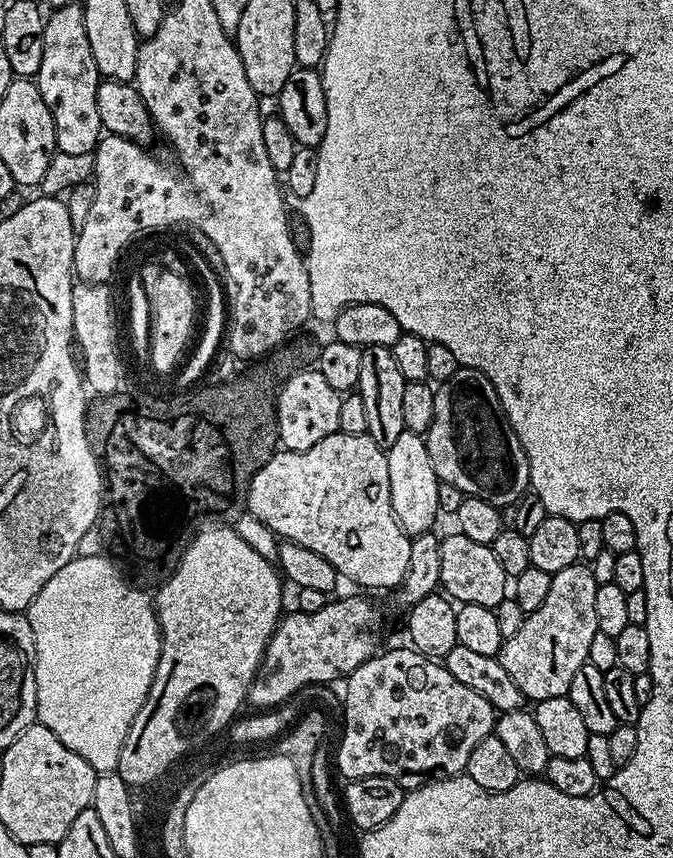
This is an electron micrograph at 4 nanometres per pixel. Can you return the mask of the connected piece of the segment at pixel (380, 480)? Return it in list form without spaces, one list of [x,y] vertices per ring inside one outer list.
[[[339,431],[322,438],[322,442],[318,442],[318,446],[310,446],[310,450],[302,450],[301,452],[277,451],[276,455],[270,458],[270,462],[266,462],[266,466],[262,466],[262,470],[258,470],[258,474],[254,474],[252,484],[248,488],[246,508],[262,522],[266,522],[266,526],[270,526],[270,530],[275,532],[281,541],[289,540],[298,546],[306,546],[306,550],[314,550],[314,554],[322,554],[322,558],[326,558],[326,562],[330,562],[330,566],[334,566],[334,570],[343,579],[345,576],[346,579],[353,580],[354,583],[361,584],[364,588],[392,588],[392,590],[396,590],[406,578],[410,566],[412,540],[400,529],[400,523],[394,514],[394,506],[390,502],[388,453],[385,449],[379,448],[367,434],[359,436]]]

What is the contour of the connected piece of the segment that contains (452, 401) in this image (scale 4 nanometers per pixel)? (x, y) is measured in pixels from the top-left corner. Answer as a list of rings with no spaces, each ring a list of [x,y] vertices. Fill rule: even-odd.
[[[460,366],[452,378],[435,389],[435,393],[434,422],[428,427],[426,439],[436,477],[450,482],[450,486],[458,486],[465,496],[482,498],[497,506],[515,504],[529,491],[530,466],[526,450],[522,450],[522,442],[518,442],[518,434],[514,434],[510,426],[490,378],[478,370]]]

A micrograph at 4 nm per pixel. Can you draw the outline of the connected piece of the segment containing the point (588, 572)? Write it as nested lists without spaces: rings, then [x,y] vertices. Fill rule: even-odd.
[[[577,562],[566,566],[566,570],[553,572],[550,591],[546,593],[542,606],[527,613],[521,626],[518,627],[518,632],[513,637],[505,639],[500,647],[499,662],[506,670],[506,674],[514,678],[514,684],[522,690],[525,701],[535,702],[568,695],[570,682],[574,682],[574,674],[578,674],[582,665],[589,663],[590,642],[598,632],[598,613],[594,610],[596,585],[591,567],[584,562]]]

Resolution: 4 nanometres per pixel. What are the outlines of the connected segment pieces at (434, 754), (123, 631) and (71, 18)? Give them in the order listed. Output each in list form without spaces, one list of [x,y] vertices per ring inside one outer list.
[[[411,646],[392,648],[389,652],[383,652],[362,662],[362,666],[358,666],[346,678],[345,684],[348,685],[344,688],[344,737],[341,738],[336,750],[334,748],[335,771],[337,773],[340,771],[345,781],[374,778],[375,776],[394,778],[394,782],[398,782],[406,790],[420,788],[423,784],[431,784],[434,780],[449,780],[451,776],[461,775],[470,762],[470,750],[474,750],[474,746],[478,746],[482,738],[493,735],[498,719],[496,709],[490,702],[486,702],[486,698],[482,698],[482,694],[478,694],[478,690],[470,690],[470,686],[458,682],[458,678],[454,678],[454,674],[450,674],[450,670],[446,670],[439,659],[424,656]]]
[[[104,554],[76,556],[69,564],[62,566],[62,570],[58,570],[58,574],[54,574],[54,578],[50,578],[50,582],[46,582],[46,586],[42,586],[42,590],[26,610],[36,643],[36,720],[46,725],[67,748],[74,750],[74,754],[82,757],[98,774],[116,771],[120,761],[120,751],[126,742],[126,734],[130,734],[130,726],[134,722],[134,718],[138,718],[138,710],[142,710],[142,702],[146,702],[148,691],[156,677],[156,667],[160,657],[160,623],[156,620],[153,597],[147,591],[133,586],[125,577],[124,581],[120,577],[119,570],[121,571]]]
[[[70,2],[55,9],[44,21],[42,64],[34,77],[42,102],[54,118],[56,150],[62,154],[95,153],[102,139],[98,116],[98,88],[102,81],[94,54],[90,54],[90,38],[86,38],[84,10],[79,3]]]

